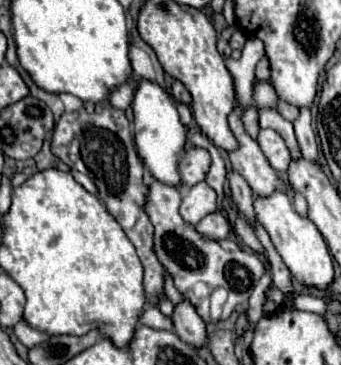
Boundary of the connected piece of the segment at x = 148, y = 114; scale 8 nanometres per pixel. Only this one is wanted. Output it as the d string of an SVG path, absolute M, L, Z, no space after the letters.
M140 81L138 91L132 101L134 109L134 143L138 157L142 159L142 165L150 171L150 175L164 183L178 187L180 185L180 173L178 173L178 161L180 151L186 145L186 127L180 123L178 111L174 107L174 99L156 83L152 81Z

